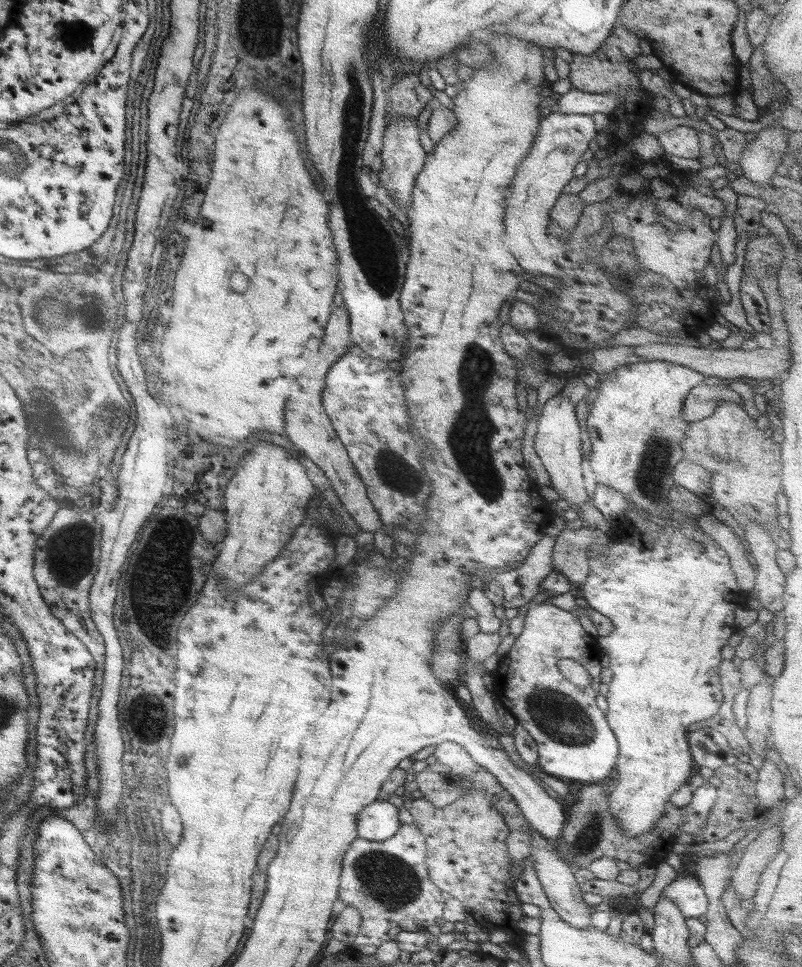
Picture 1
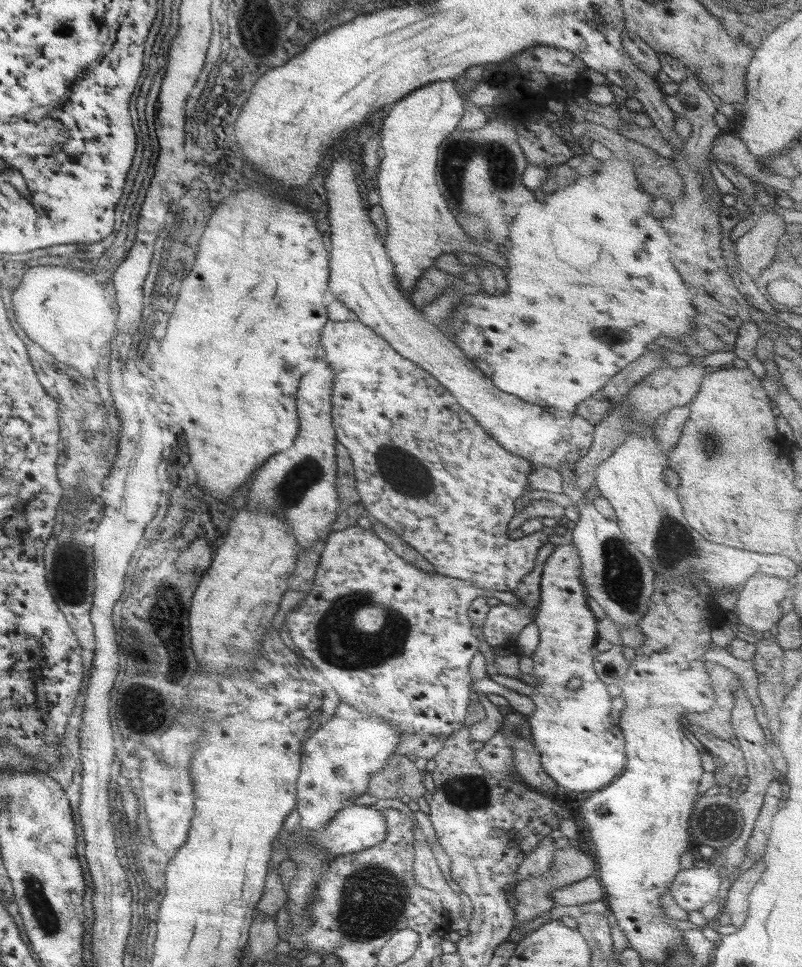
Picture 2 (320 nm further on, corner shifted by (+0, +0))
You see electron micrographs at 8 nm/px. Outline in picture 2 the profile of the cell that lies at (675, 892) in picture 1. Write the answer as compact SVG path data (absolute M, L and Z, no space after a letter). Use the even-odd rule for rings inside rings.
M710 865L707 868L692 867L677 872L669 894L675 904L687 912L699 911L705 902L710 902L719 891L720 876L718 869Z

